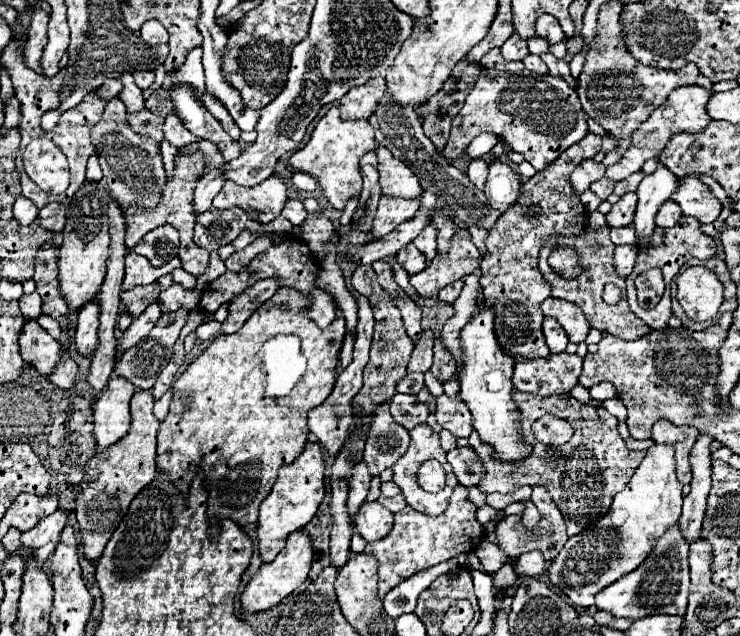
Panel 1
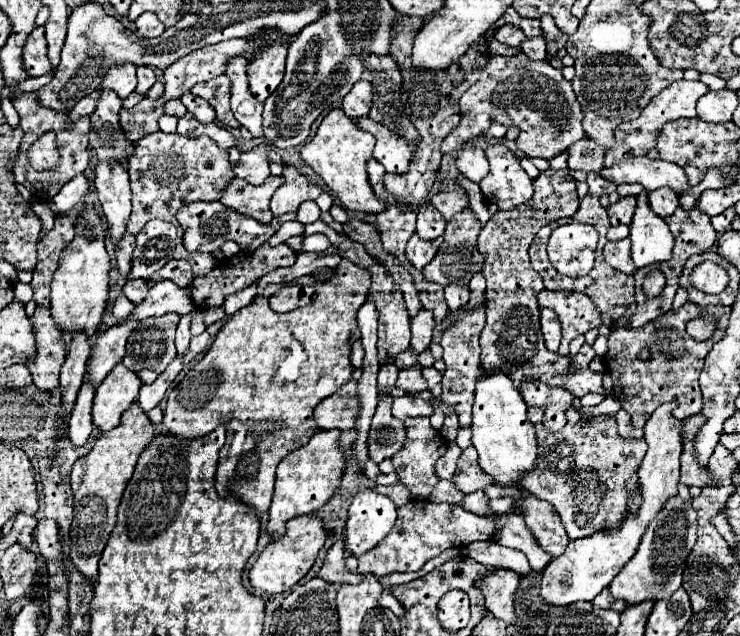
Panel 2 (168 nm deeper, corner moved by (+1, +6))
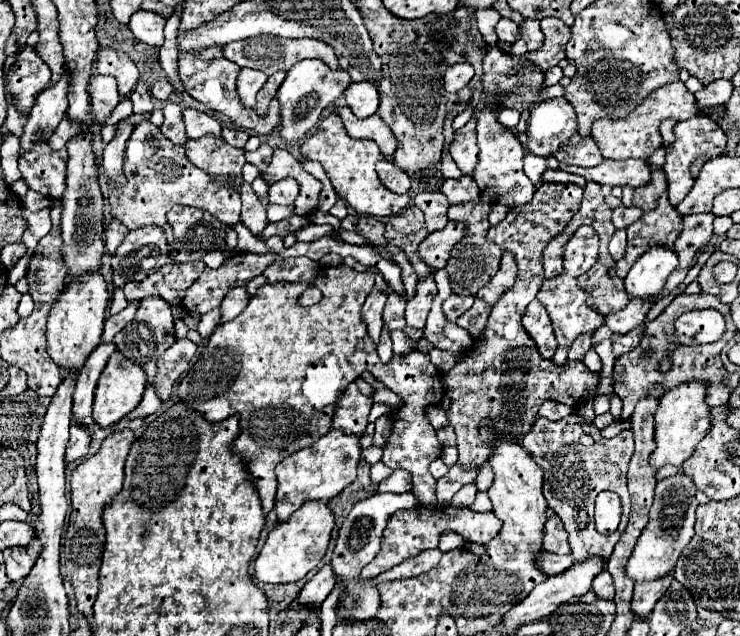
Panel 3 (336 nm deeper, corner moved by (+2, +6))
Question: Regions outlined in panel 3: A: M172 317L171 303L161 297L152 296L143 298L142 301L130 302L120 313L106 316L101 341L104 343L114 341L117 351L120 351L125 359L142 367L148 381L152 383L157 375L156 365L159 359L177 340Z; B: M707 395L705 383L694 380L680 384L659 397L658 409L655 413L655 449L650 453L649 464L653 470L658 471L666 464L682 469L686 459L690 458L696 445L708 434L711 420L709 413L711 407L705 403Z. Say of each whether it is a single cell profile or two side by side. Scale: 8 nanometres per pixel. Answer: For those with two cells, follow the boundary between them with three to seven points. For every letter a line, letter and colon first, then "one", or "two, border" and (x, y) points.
A: two, border (141, 301), (132, 319), (113, 340)
B: one

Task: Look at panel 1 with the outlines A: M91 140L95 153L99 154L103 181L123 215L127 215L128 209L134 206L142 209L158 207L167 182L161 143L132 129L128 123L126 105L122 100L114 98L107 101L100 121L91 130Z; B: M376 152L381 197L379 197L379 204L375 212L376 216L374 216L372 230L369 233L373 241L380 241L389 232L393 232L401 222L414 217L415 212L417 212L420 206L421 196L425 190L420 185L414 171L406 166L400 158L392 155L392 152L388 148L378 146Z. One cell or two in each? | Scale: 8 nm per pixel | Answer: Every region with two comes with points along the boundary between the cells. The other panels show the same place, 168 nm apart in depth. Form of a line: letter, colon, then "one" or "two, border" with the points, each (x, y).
A: one
B: two, border (381, 195), (405, 199), (420, 198)

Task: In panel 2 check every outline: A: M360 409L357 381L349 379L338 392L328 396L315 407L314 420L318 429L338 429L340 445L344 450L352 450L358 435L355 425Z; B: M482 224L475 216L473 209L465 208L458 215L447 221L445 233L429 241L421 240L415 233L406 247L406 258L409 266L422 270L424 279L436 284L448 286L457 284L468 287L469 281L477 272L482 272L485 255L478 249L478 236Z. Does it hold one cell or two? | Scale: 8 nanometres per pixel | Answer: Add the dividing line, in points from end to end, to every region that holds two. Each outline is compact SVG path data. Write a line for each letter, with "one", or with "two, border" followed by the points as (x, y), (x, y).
A: one
B: two, border (442, 236), (440, 246), (435, 255), (421, 269)

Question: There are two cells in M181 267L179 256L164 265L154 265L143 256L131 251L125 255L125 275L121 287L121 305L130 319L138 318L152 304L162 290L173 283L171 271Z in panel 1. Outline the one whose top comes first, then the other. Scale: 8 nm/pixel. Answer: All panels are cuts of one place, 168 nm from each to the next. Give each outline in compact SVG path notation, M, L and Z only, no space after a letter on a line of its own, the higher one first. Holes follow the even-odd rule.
M131 251L131 253L125 255L125 275L121 291L146 286L178 267L181 267L181 258L179 256L174 257L174 259L169 260L162 266L154 267L148 259Z
M168 273L146 286L121 291L121 305L124 314L132 320L142 315L142 312L159 298L162 290L166 290L172 285L172 277L171 273Z

